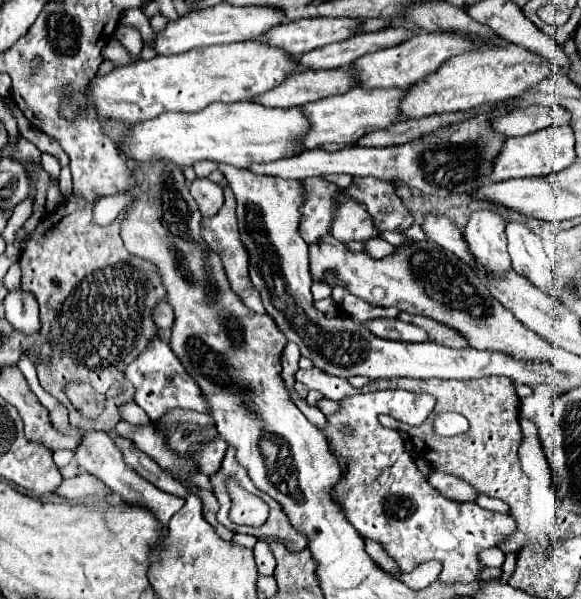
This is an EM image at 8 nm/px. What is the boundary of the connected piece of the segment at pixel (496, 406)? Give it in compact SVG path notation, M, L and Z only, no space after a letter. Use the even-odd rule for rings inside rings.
M310 368L310 370L298 370L298 372L296 372L296 376L294 376L294 380L296 380L296 382L302 382L302 384L304 384L304 386L308 386L308 388L314 388L314 390L320 390L320 392L322 392L322 394L324 394L326 398L330 398L330 400L344 400L344 398L348 398L348 396L352 396L354 394L362 394L362 392L368 392L368 390L384 390L384 388L404 388L404 390L412 390L412 392L428 392L428 394L432 394L432 396L436 396L436 406L434 406L434 412L432 412L432 416L430 416L430 418L428 418L428 420L426 420L424 424L420 424L420 426L408 426L408 424L400 424L398 420L394 420L394 418L390 418L390 416L386 416L386 418L382 418L382 420L380 420L380 422L382 422L382 426L386 424L386 428L388 428L388 420L392 420L392 428L394 428L394 430L404 430L404 432L406 432L406 434L410 436L410 440L412 440L412 444L416 446L416 450L418 450L418 452L422 452L422 454L424 454L424 458L426 458L428 462L432 462L432 464L434 464L436 468L440 468L440 470L444 470L444 472L448 472L448 474L454 474L454 476L458 476L458 478L464 478L464 480L466 480L466 482L468 482L470 486L474 486L474 488L476 488L476 492L482 492L482 494L486 494L486 496L494 496L494 498L500 498L500 500L504 500L504 502L506 502L506 504L510 506L510 512L508 512L508 514L510 514L512 518L516 518L516 520L524 520L524 514L528 514L528 518L530 518L530 526L526 526L526 530L524 530L524 526L522 526L522 532L526 532L526 538L524 538L524 536L520 534L520 530L518 530L520 526L518 526L518 522L516 522L517 523L516 531L512 534L512 536L508 536L508 538L506 538L503 542L500 542L500 546L498 546L498 548L500 548L502 552L518 552L518 550L522 550L522 548L524 548L526 544L538 544L538 548L544 548L544 550L548 550L548 548L550 548L552 544L558 544L560 540L564 540L564 538L552 538L552 536L554 536L554 530L556 530L556 520L558 520L558 508L560 508L560 504L558 504L558 500L556 500L556 488L554 488L554 483L552 482L552 479L524 479L524 476L522 476L522 470L520 470L520 460L518 460L518 448L520 448L520 444L522 444L522 440L524 440L524 434L522 434L522 428L520 428L520 398L518 398L518 394L516 394L516 388L514 388L514 382L512 382L512 380L508 380L508 378L504 378L504 376L486 376L486 378L480 378L480 380L440 380L440 378L428 378L428 380L412 380L412 378L390 378L390 380L372 380L370 384L366 384L364 388L360 388L359 390L356 388L352 388L352 386L348 384L348 380L344 380L344 378L332 378L332 376L328 376L328 374L324 374L322 370L316 370L316 368ZM450 410L454 410L454 412L460 412L460 414L464 414L464 416L466 416L466 420L470 422L470 430L468 430L466 434L460 434L460 436L452 436L452 438L442 438L442 436L434 436L434 432L432 432L432 418L434 418L434 414L436 414L436 412L450 412Z

